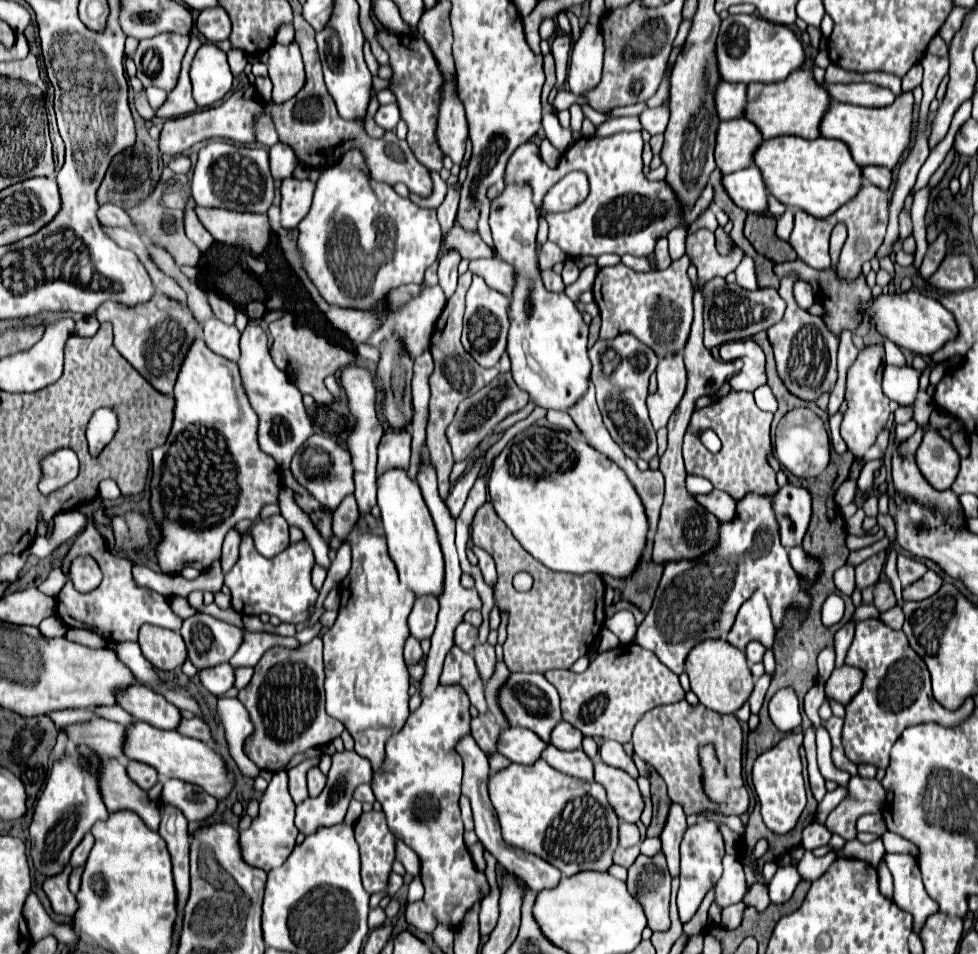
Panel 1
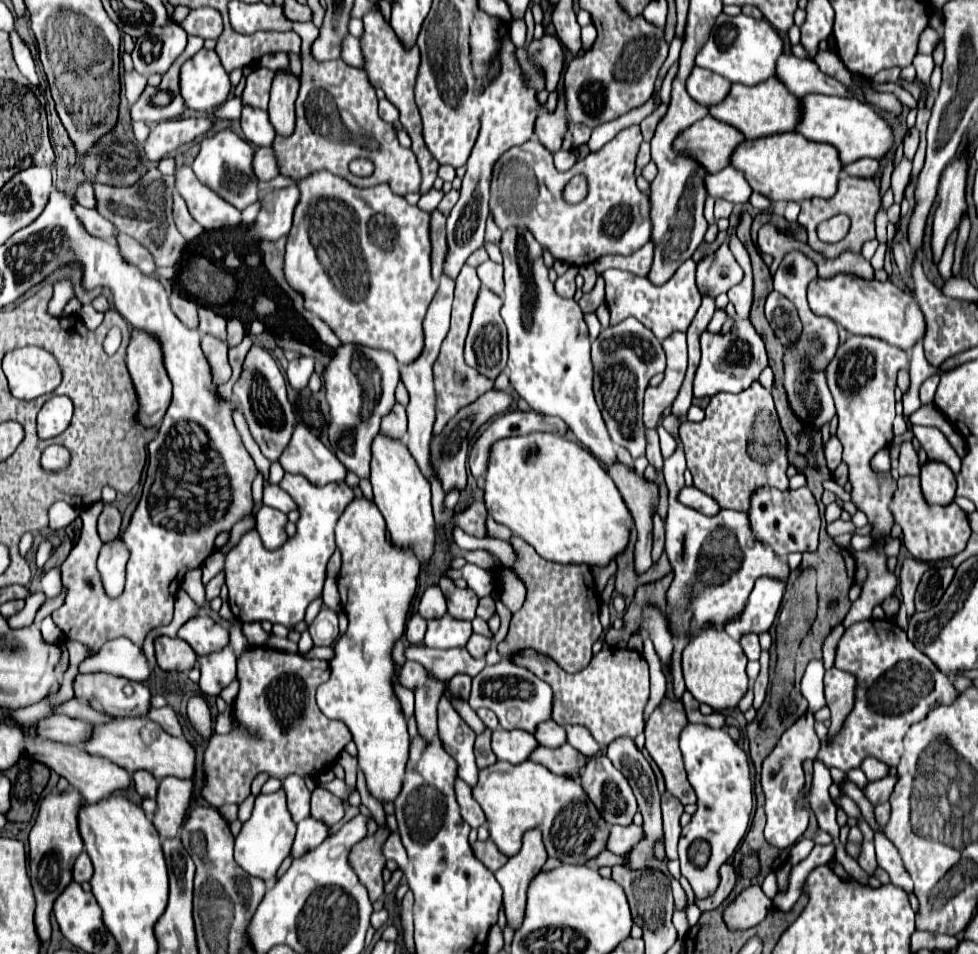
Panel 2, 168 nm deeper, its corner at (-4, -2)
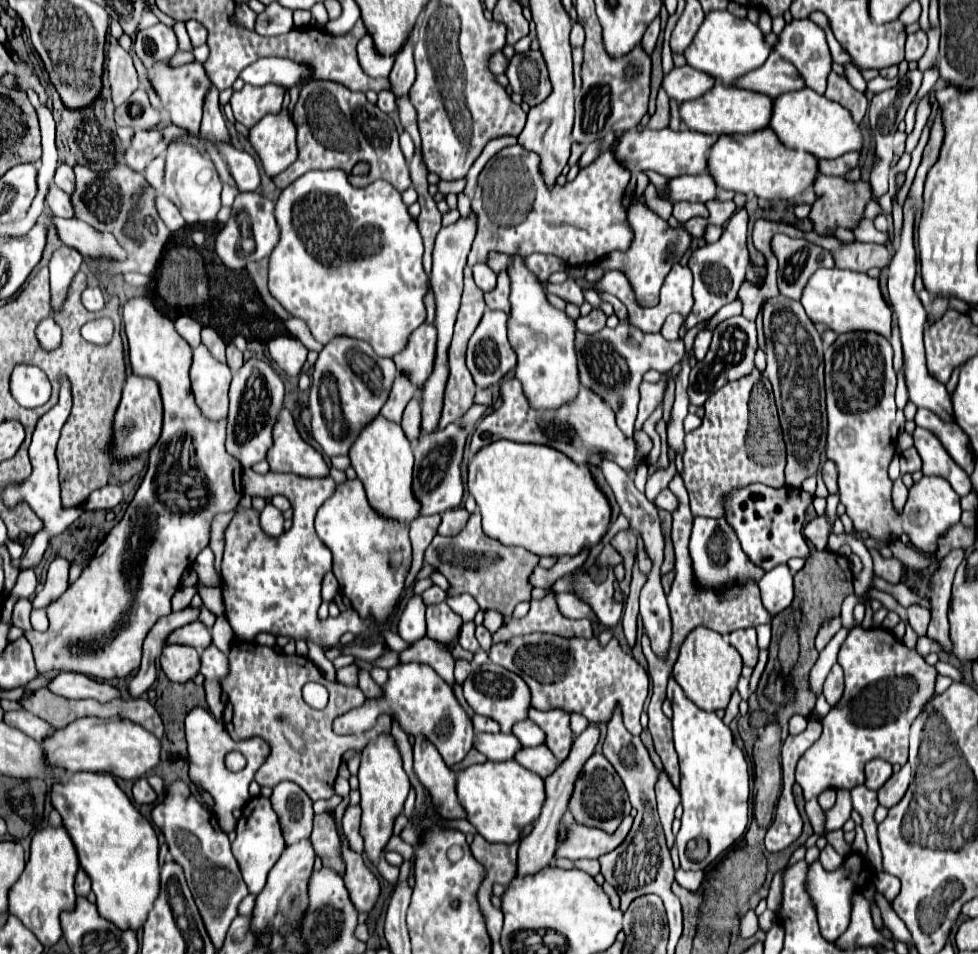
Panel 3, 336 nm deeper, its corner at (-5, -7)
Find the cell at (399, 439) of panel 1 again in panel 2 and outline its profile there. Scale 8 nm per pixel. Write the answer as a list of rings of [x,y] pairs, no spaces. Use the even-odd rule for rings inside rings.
[[[395,404],[393,410],[387,416],[383,416],[381,430],[383,430],[383,434],[391,434],[393,438],[405,438],[405,434],[407,434],[407,414],[405,414],[405,406]]]

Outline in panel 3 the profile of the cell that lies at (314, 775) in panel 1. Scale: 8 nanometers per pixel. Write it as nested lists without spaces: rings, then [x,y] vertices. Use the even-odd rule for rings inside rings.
[[[324,811],[320,815],[314,815],[314,829],[312,829],[310,839],[312,839],[312,845],[316,849],[316,855],[322,857],[324,867],[332,867],[338,873],[344,873],[344,863],[342,863],[340,853],[338,853],[340,841],[338,841],[332,813]]]

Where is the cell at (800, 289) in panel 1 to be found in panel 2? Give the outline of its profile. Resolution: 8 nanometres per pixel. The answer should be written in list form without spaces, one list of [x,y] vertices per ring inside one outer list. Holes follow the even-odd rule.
[[[837,274],[831,280],[815,278],[807,288],[807,300],[817,316],[837,320],[849,334],[881,338],[901,350],[911,350],[917,340],[923,340],[923,312],[919,310],[913,294],[899,290],[889,280],[877,282],[851,274]]]

